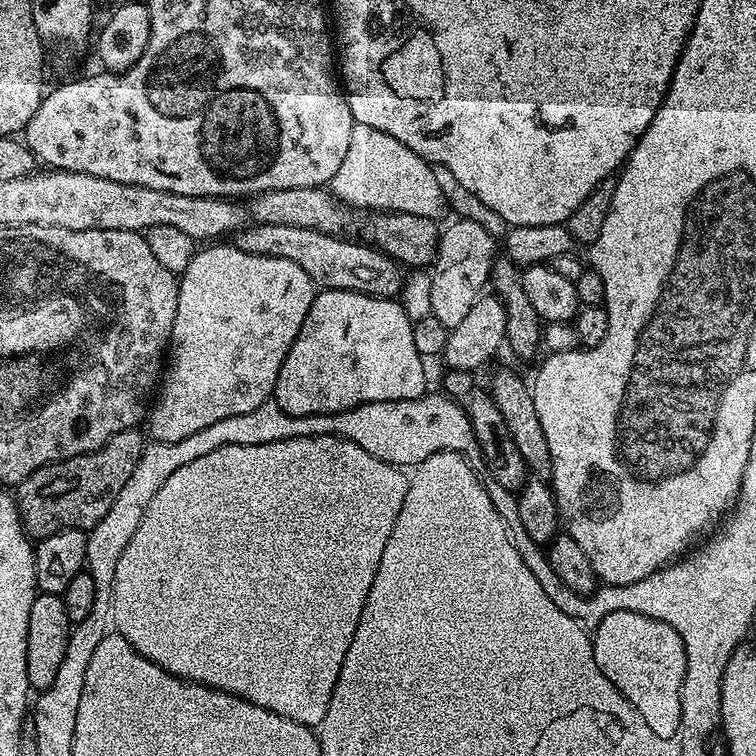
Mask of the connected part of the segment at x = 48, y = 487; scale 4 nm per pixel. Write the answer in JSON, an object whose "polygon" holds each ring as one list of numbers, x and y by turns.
{"polygon":[[134,427,122,430,122,434,114,434,108,444,90,454,59,460,56,464,34,470,30,478,14,488,16,509,24,531,29,537,42,541,62,530,90,530,98,526,98,522,106,518,110,506,114,506,114,498,118,498,122,486,126,486,130,474,134,474,134,466,138,466,138,458,142,458,145,443,145,433,139,427]]}

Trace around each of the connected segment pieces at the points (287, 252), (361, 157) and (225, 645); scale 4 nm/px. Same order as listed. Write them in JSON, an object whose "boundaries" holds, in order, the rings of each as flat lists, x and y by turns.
{"boundaries":[[[245,226,235,233,234,246,243,252,270,258,286,258,286,262,302,266,302,270,310,274,312,283,320,290,350,290,367,296,396,298,399,297,406,275,405,269,379,248,352,238,306,230,306,226]],[[353,123,350,150,346,150,346,158,330,182,330,191,343,204,351,204,353,208,422,214,439,221,444,212,444,192,436,172,433,165,398,142,398,138,374,130,374,126]],[[299,436,286,438,282,442,262,442,258,446,222,446,218,450,210,450,210,454,202,454,202,458,194,458,194,462,186,462,186,466,174,470,166,482,162,482,158,494,150,498,150,506,146,506,146,514,142,514,142,522,138,531,126,542,126,550,122,550,122,558,118,558,118,570,114,570,114,586,112,587,112,618,115,631,145,656,150,662,162,666,170,674,183,680,193,680,196,684,205,684,223,692,234,694,246,702,254,702,254,706,262,706,282,718,290,718,299,724,319,726,322,718,326,718,326,706,330,706,330,698,334,694,334,686,338,682,338,674,342,670,342,662,346,662,346,650,350,650,350,642,354,638,354,630,358,630,358,622,362,618,362,610,366,606,366,594,370,594,370,586,374,586,374,574,378,574,378,566,382,562,382,550,386,550,386,542,390,542,390,530,394,530,394,522,398,522,398,514,402,510,402,502,406,502,408,476,397,465,382,462,382,458,374,458,374,454,366,454,362,446,350,442,341,436]]]}

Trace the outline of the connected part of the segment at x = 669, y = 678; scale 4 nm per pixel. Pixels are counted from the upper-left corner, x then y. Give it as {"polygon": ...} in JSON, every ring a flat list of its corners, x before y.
{"polygon":[[623,608,611,611,606,618,599,621,592,632,592,649,595,662,606,678,613,682,622,698,637,707,642,718,662,736,670,736,676,740,681,738,681,696,684,685,685,670,688,668,685,643,681,635,669,623,654,619,638,611]]}

